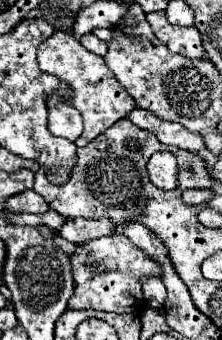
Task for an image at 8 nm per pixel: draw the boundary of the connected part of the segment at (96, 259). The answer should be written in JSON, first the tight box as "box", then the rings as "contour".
{"box":[68,233,162,313],"contour":[[[114,233],[110,237],[98,237],[96,241],[86,241],[86,245],[76,245],[76,251],[70,255],[70,265],[74,273],[74,293],[68,301],[70,309],[100,309],[100,311],[114,311],[114,313],[138,313],[142,309],[142,277],[160,275],[162,269],[158,263],[148,259],[140,249],[132,245],[124,233]]]}

